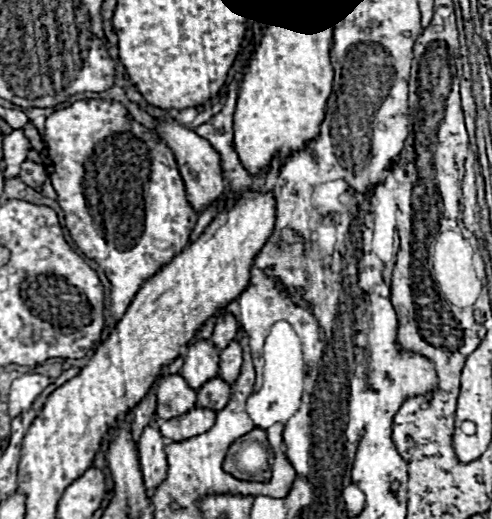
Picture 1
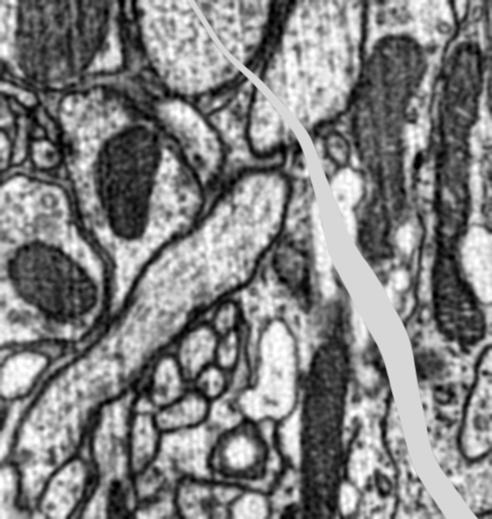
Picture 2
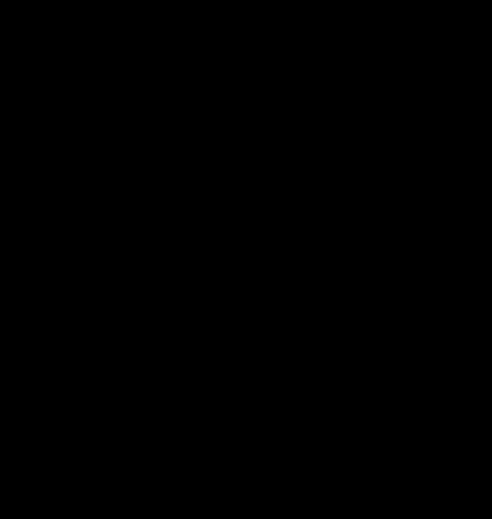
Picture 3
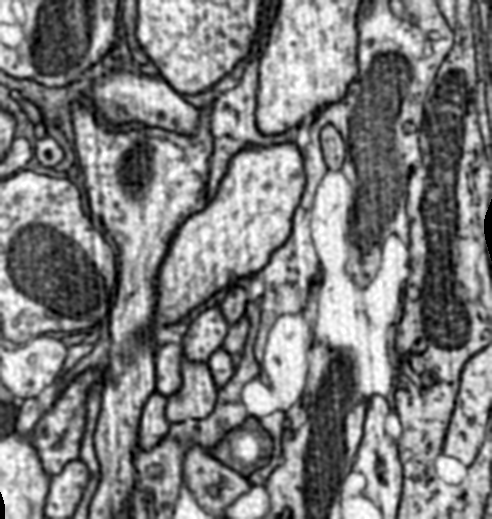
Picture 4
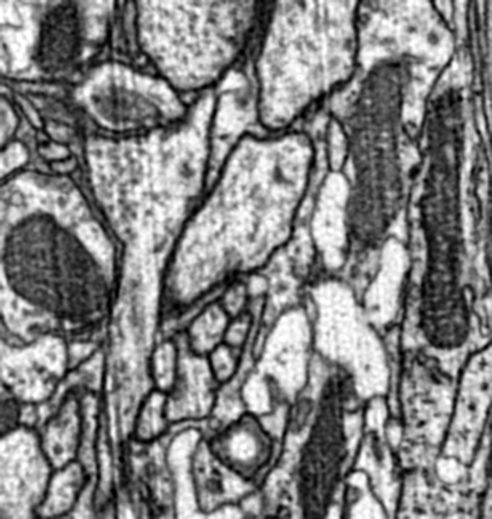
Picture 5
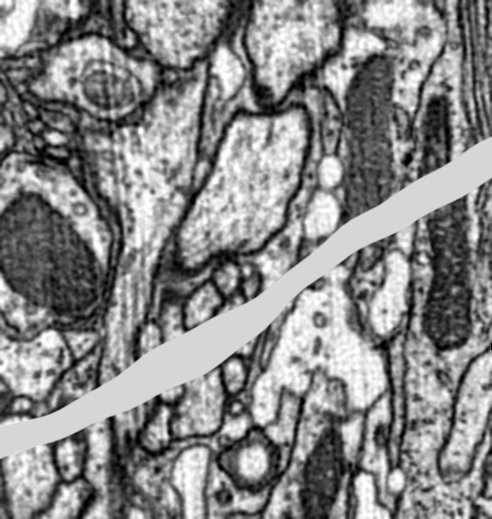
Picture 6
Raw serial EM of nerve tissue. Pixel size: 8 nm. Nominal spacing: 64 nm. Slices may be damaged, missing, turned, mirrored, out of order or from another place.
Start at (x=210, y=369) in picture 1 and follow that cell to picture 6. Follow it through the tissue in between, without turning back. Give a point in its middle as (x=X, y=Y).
(x=200, y=306)

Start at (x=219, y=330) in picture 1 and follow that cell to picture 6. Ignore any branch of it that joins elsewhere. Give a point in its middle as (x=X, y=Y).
(x=227, y=278)

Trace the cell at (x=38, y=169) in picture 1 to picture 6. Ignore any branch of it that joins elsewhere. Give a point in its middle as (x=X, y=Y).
(x=53, y=138)

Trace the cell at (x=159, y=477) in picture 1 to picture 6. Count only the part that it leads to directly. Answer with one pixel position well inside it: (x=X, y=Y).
(x=156, y=437)

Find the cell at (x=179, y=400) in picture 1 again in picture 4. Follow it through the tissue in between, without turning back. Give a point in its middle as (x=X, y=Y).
(x=168, y=359)

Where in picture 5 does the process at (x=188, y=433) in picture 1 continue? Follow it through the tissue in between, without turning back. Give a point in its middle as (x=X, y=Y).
(x=194, y=396)

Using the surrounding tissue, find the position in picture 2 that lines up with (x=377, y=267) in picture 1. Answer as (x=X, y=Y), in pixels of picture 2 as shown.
(x=401, y=257)

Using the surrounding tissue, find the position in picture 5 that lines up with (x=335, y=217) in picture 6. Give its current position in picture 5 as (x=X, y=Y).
(x=342, y=230)

